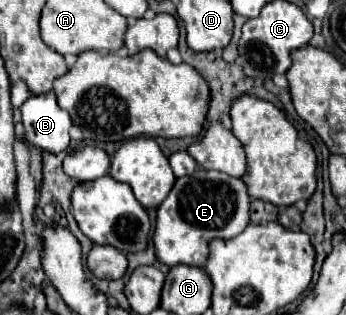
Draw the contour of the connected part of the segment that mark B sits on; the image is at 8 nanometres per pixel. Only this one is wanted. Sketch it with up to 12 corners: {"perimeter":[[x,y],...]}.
{"perimeter":[[53,92],[23,106],[25,140],[47,152],[69,146],[71,116]]}

